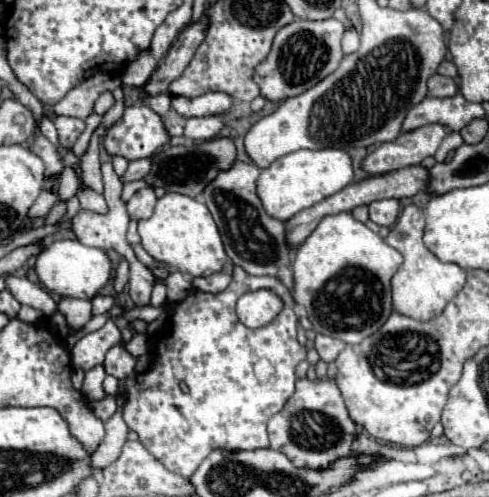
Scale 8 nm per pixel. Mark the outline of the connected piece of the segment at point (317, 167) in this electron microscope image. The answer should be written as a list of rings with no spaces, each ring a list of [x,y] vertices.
[[[299,149],[277,159],[273,165],[261,171],[257,181],[257,195],[263,201],[265,211],[279,221],[289,221],[299,211],[313,207],[325,197],[335,195],[353,181],[353,159],[345,149]]]

